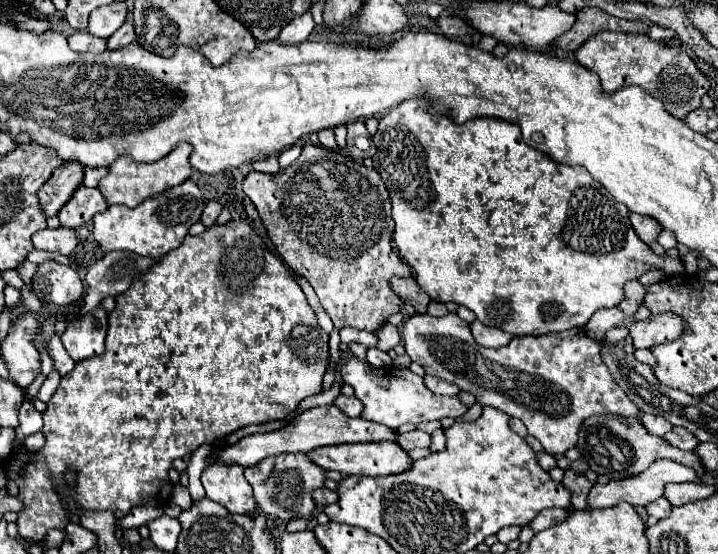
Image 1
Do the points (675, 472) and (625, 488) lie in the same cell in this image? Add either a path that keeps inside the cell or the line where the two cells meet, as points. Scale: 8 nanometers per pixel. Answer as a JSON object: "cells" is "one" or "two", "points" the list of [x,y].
{"cells":"one","points":[[650,482]]}

